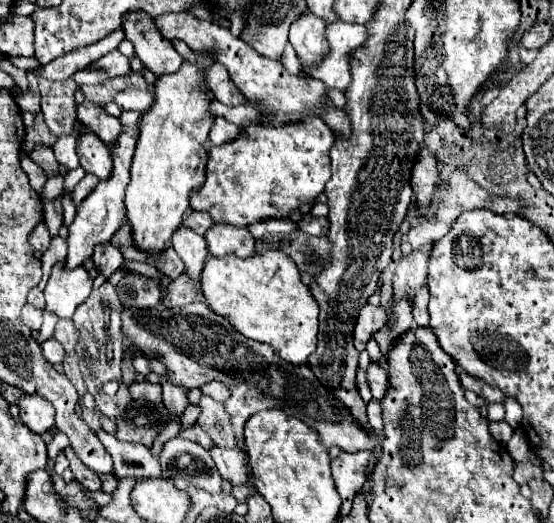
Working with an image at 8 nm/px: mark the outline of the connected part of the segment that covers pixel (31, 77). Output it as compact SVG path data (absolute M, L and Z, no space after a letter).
M31 69L26 70L27 79L29 82L28 90L16 97L16 103L18 104L21 112L31 112L36 115L41 111L41 94L38 88L37 76Z

